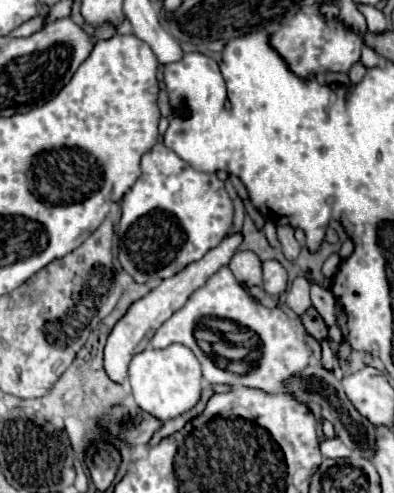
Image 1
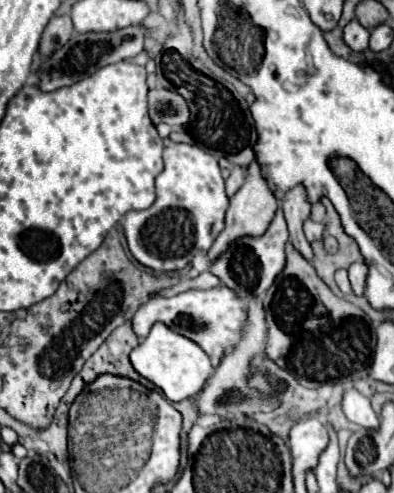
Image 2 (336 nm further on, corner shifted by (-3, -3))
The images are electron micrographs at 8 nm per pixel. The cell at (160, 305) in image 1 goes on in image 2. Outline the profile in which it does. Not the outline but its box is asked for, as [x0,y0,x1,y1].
[209,161,279,261]

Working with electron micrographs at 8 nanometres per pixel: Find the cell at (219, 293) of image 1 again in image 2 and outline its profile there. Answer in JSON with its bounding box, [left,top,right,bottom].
[131,289,247,353]

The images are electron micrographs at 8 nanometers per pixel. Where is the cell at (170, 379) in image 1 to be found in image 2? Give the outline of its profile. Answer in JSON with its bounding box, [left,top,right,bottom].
[131,323,213,401]

